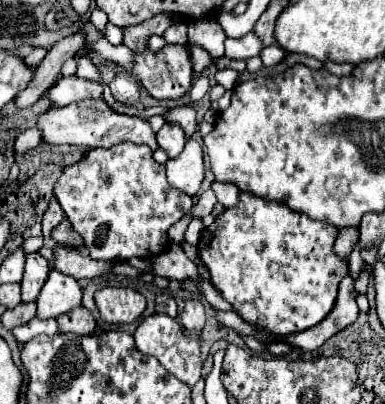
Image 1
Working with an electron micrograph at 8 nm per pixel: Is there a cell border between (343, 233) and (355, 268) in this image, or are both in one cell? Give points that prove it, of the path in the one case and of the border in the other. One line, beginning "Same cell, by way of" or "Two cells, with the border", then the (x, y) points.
Two cells, with the border (348, 264), (350, 263), (350, 255), (354, 250), (354, 246), (356, 246), (356, 243), (359, 241)

